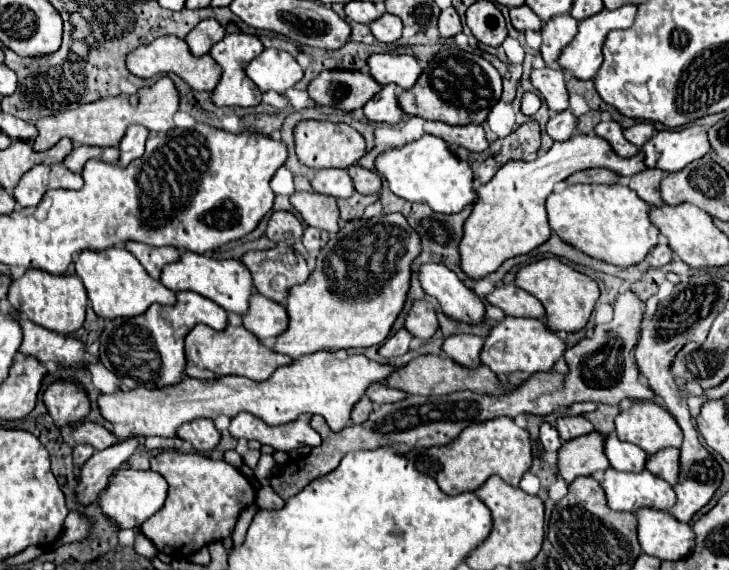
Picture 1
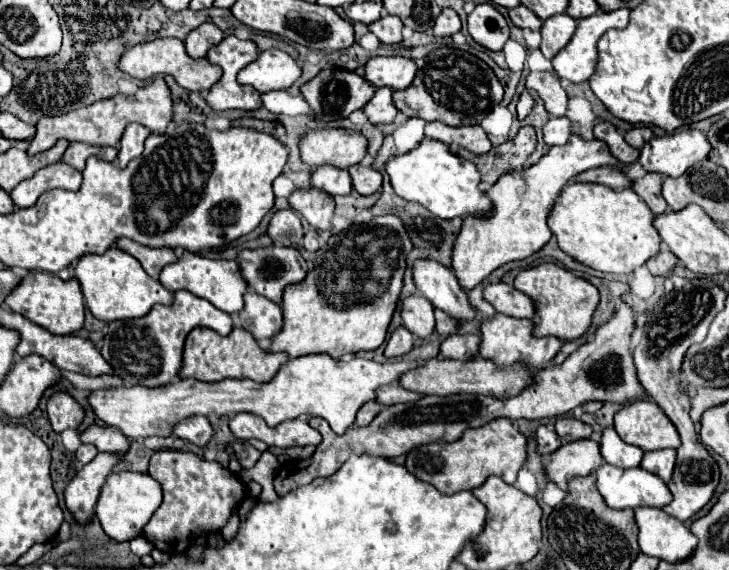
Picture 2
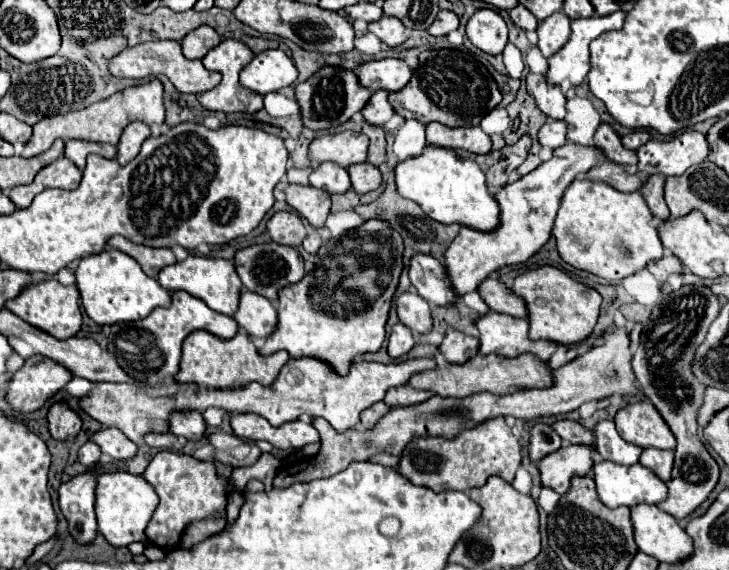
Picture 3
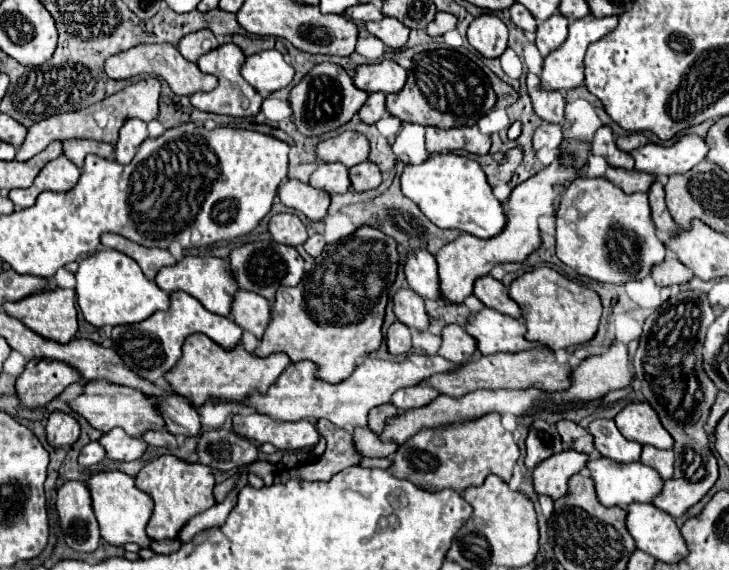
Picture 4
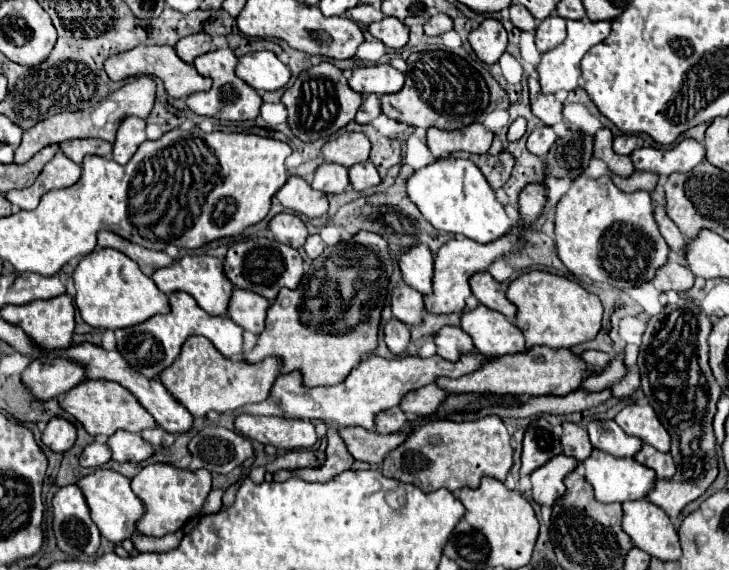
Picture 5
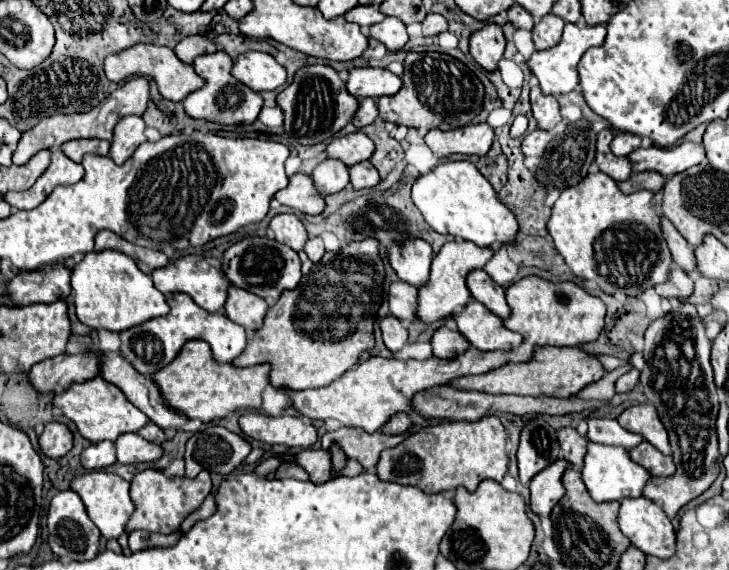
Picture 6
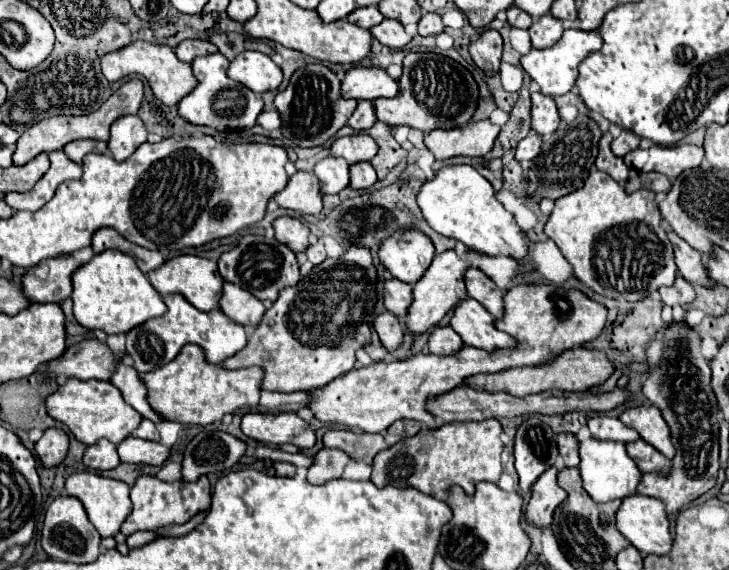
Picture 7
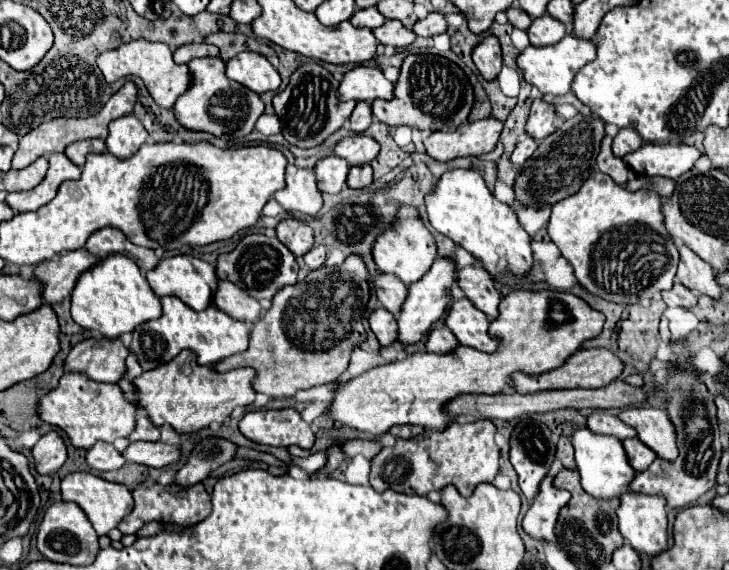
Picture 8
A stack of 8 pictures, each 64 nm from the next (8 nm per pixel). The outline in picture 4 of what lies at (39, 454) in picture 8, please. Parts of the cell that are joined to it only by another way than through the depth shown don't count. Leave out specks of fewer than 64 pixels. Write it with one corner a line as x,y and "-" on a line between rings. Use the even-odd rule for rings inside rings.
52,412
48,416
46,424
46,440
54,448
68,448
72,446
80,436
80,426
78,422
64,414
64,412

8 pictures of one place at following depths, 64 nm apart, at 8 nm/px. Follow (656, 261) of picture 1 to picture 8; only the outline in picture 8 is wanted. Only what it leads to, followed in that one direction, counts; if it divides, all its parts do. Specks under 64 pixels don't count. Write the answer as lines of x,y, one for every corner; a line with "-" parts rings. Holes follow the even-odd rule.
674,284
674,288
670,288
668,292
662,292
662,298
668,306
682,306
682,308
692,308
698,304
698,294
694,294
692,290
684,288
682,284

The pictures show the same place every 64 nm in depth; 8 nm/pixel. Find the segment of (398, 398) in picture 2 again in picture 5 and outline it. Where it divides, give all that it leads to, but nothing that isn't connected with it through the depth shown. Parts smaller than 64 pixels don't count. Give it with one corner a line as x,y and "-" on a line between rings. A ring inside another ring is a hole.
428,384
416,392
410,392
410,396
404,396
404,404
400,404
400,408
406,412
410,420
426,418
434,416
448,396
450,394
438,384

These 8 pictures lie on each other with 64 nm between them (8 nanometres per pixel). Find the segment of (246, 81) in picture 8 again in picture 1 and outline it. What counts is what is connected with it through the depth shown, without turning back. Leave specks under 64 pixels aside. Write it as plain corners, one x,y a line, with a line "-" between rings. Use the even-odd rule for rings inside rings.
266,48
246,66
246,76
262,92
286,92
304,76
304,70
288,52

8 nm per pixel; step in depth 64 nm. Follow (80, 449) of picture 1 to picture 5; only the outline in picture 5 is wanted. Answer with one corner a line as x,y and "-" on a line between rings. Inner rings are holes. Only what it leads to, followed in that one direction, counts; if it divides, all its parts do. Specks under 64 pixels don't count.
94,440
90,446
84,448
82,456
80,456
80,464
84,468
98,468
102,464
106,464
112,458
112,450
106,444
106,440

